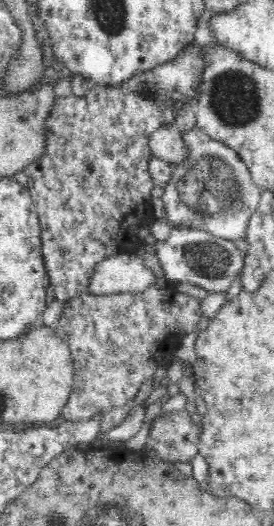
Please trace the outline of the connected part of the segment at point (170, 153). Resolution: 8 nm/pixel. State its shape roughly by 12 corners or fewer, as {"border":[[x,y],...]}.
{"border":[[174,123],[146,139],[153,156],[183,162],[183,134]]}

